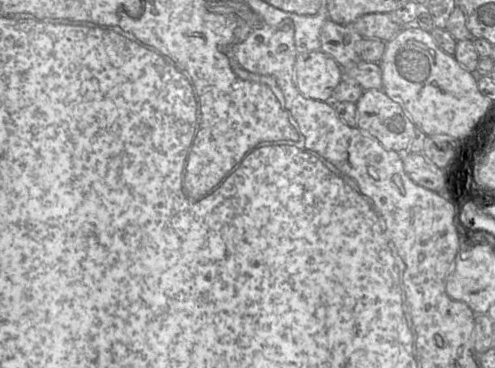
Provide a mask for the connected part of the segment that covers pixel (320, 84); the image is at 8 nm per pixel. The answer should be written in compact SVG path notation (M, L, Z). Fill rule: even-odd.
M318 50L297 54L293 74L294 85L301 95L329 102L343 78L343 69L332 57Z

